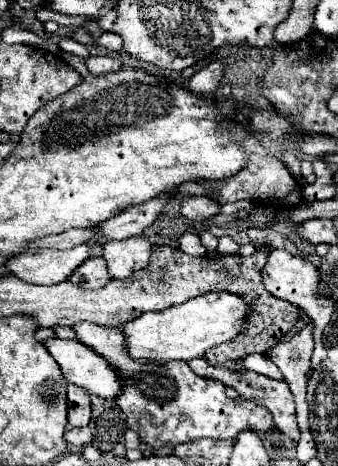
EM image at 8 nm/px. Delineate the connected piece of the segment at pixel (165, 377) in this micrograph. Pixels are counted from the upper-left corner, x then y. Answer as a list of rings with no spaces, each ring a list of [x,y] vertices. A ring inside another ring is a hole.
[[[82,321],[72,329],[80,343],[104,357],[116,371],[122,385],[122,391],[116,397],[116,405],[124,411],[128,427],[154,449],[174,447],[178,443],[188,443],[202,437],[232,439],[244,429],[270,431],[274,427],[268,409],[242,397],[228,399],[220,381],[196,375],[184,361],[156,365],[152,361],[132,359],[122,327],[102,327],[90,321]]]

